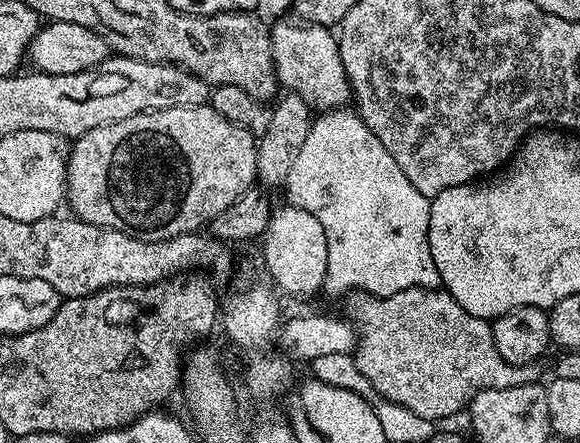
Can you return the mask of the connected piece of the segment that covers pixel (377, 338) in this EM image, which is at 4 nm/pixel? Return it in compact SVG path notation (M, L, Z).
M413 287L412 289L404 289L400 293L392 293L383 299L378 295L370 295L366 291L355 291L345 300L345 303L345 318L353 323L354 332L358 335L358 345L352 352L352 358L356 365L356 369L370 382L370 386L375 396L377 394L382 395L378 397L381 397L385 402L404 405L404 409L416 413L416 417L420 417L421 419L428 419L431 421L446 419L449 415L456 414L457 411L465 412L467 408L469 408L472 400L476 397L476 393L480 393L484 389L508 389L509 387L515 387L516 385L533 383L539 378L536 369L537 366L509 363L504 357L500 357L500 353L496 349L496 341L492 337L491 324L485 319L468 314L468 312L465 311L465 309L463 309L445 289Z

